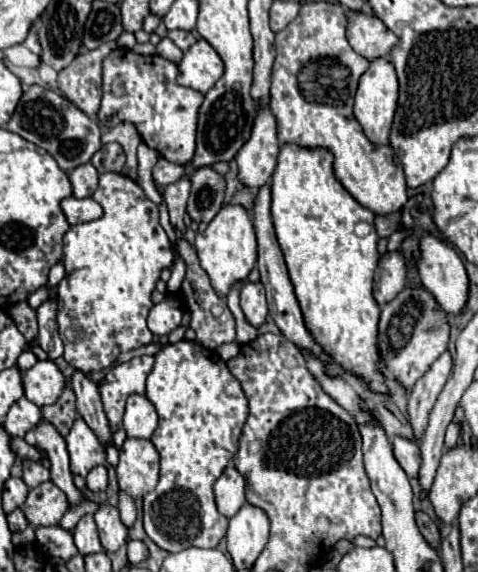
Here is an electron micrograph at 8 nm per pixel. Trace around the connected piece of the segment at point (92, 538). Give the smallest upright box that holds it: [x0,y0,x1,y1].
[73,514,105,556]

